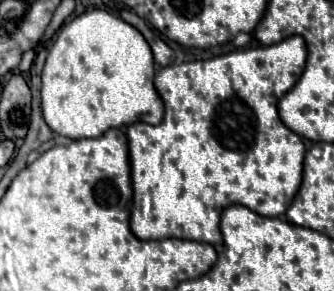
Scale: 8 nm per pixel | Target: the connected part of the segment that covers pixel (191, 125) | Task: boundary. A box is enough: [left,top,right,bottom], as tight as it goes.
[127,36,305,244]

